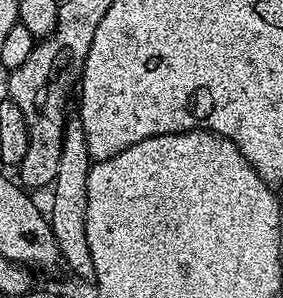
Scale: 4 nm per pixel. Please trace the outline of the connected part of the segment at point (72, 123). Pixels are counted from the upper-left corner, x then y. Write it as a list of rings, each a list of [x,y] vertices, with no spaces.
[[[79,118],[69,119],[64,125],[62,158],[58,158],[58,174],[50,186],[52,212],[50,223],[52,233],[58,242],[61,261],[80,280],[91,281],[95,277],[94,258],[90,258],[90,242],[86,240],[86,182],[94,161],[86,146],[86,134]]]

